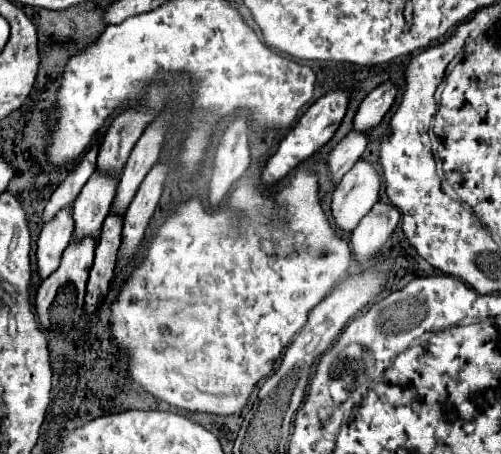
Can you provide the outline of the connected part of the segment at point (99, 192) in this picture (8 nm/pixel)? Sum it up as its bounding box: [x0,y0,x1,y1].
[72,170,118,238]

